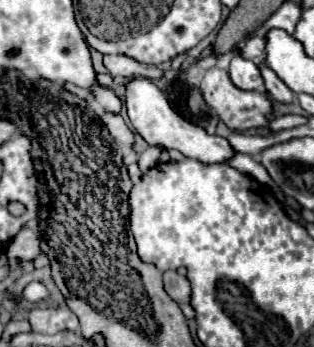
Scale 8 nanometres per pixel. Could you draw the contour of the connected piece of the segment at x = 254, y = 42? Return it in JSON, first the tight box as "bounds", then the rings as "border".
{"bounds":[239,35,265,61],"border":[[[253,35],[253,37],[249,37],[249,39],[239,47],[239,53],[241,53],[245,59],[257,61],[259,55],[263,53],[263,49],[265,49],[265,39],[261,39],[259,35]]]}

